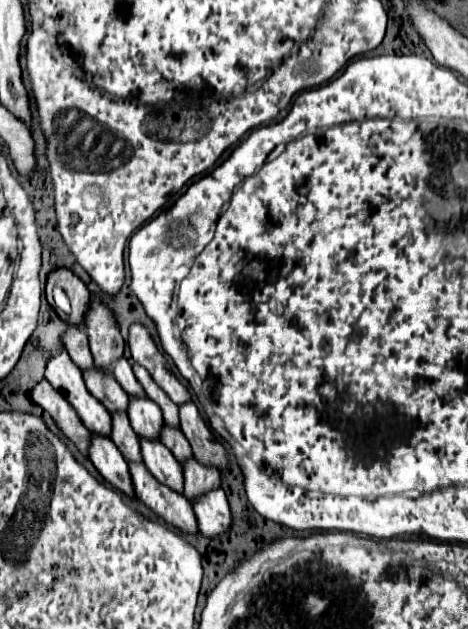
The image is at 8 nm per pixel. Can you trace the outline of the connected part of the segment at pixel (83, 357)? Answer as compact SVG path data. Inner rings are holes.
M68 324L66 332L62 334L62 342L64 342L64 348L68 350L68 354L72 356L72 360L78 364L78 368L86 370L86 368L94 366L90 348L88 348L88 336L82 330L82 326Z

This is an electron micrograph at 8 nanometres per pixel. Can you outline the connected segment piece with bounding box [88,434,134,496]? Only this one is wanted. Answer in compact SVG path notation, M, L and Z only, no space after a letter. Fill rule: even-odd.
M90 434L88 456L106 482L110 482L114 488L122 490L128 496L134 494L130 472L128 472L128 462L124 460L122 452L112 444L112 440L108 436Z

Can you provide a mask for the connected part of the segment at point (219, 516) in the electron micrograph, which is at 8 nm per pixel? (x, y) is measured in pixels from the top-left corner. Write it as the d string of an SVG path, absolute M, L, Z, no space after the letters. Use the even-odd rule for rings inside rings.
M220 488L208 490L192 500L192 510L198 522L198 530L204 536L216 536L230 526L230 506L224 490Z

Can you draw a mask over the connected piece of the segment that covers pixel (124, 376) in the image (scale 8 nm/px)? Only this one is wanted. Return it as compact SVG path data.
M120 358L112 364L112 374L116 376L116 380L120 382L120 386L128 392L128 394L134 394L134 396L146 396L144 390L140 388L140 382L136 380L134 372L132 372L132 366L126 358Z

